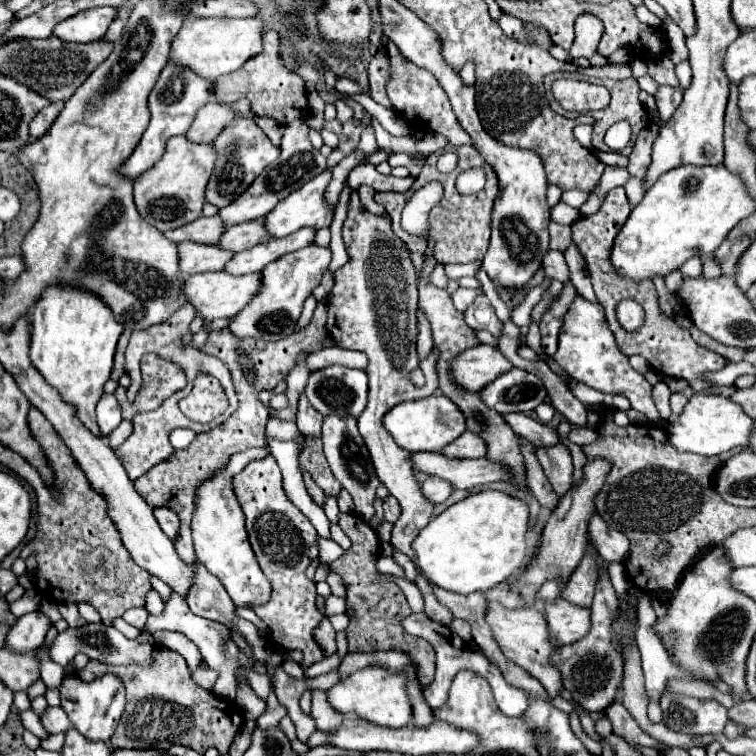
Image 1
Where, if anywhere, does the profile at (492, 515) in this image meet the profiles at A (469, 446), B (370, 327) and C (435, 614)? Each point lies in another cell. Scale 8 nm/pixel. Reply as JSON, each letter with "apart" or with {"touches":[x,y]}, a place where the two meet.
{"A":"apart","B":{"touches":[415,538]},"C":{"touches":[425,579]}}

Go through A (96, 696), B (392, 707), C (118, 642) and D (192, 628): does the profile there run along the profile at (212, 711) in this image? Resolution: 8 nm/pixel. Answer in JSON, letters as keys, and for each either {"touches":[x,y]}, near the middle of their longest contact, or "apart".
{"A":{"touches":[124,690]},"B":"apart","C":{"touches":[128,665]},"D":{"touches":[221,698]}}

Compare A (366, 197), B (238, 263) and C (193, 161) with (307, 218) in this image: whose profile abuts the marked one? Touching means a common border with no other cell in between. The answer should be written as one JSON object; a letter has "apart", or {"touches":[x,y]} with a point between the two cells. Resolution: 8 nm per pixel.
{"A":"apart","B":{"touches":[294,231]},"C":"apart"}

